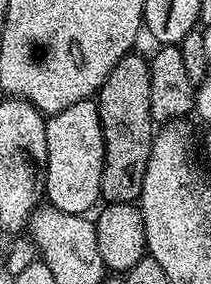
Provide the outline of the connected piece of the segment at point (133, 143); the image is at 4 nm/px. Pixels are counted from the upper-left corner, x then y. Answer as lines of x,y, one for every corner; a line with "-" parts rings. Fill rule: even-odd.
127,54
117,60
96,93
100,126
104,134
104,166
100,174
101,199
106,204
133,204
141,197
144,170
154,141
156,125
150,116
150,61

